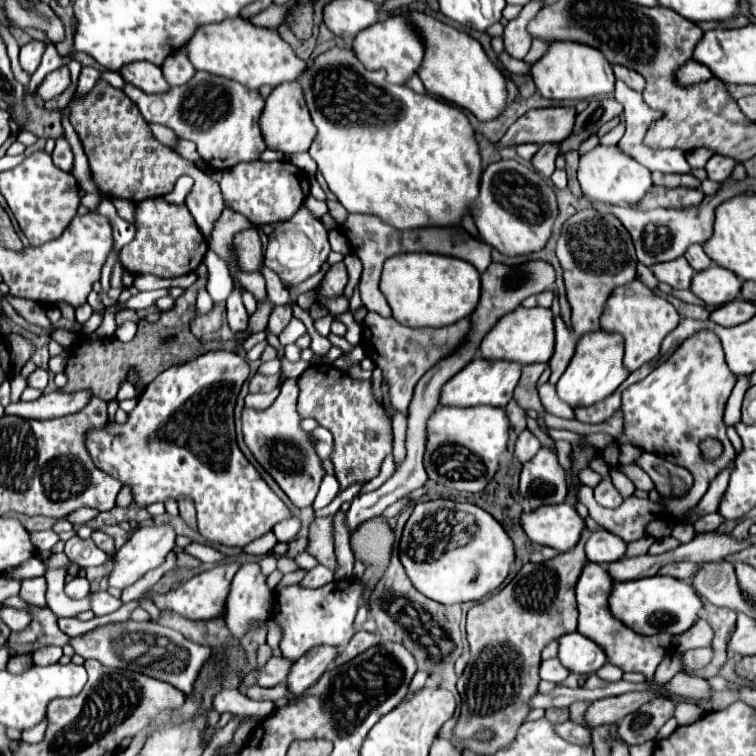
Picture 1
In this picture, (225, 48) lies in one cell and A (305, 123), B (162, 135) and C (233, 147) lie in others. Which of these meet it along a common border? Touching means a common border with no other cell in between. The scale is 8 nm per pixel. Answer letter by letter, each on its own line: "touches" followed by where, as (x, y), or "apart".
A: touches (284, 82)
B: apart
C: touches (228, 79)

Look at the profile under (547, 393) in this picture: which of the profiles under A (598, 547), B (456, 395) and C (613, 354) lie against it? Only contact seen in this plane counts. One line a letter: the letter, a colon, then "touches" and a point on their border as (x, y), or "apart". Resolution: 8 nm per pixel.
A: apart
B: apart
C: touches (562, 399)

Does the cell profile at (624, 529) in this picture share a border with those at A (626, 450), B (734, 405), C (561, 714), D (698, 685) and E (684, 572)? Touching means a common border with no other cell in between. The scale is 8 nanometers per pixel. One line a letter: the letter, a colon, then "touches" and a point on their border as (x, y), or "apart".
A: touches (632, 444)
B: touches (726, 402)
C: apart
D: apart
E: apart

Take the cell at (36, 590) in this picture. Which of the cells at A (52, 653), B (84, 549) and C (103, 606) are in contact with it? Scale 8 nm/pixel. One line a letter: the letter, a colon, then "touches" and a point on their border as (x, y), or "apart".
A: apart
B: apart
C: apart

